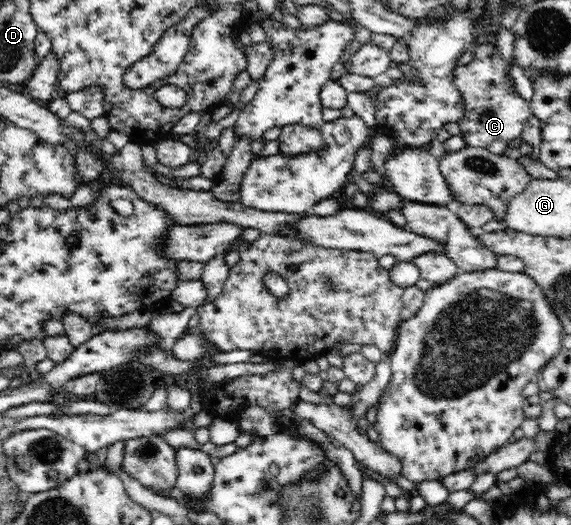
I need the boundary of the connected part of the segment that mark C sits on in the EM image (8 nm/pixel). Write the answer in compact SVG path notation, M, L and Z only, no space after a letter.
M480 43L473 46L473 60L452 71L452 84L464 100L464 111L457 121L459 135L468 146L480 147L497 155L503 155L511 141L521 137L531 116L529 101L513 90L507 63L495 44Z

